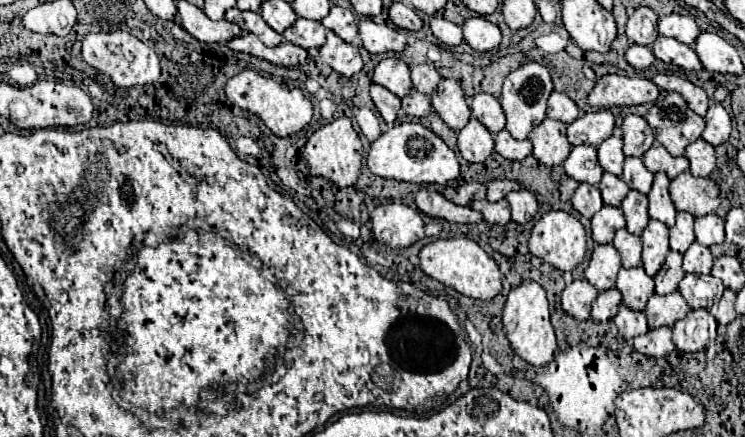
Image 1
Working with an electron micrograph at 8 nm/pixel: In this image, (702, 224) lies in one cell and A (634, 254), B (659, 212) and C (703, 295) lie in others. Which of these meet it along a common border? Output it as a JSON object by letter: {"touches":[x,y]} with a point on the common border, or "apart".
{"A":"apart","B":"apart","C":"apart"}

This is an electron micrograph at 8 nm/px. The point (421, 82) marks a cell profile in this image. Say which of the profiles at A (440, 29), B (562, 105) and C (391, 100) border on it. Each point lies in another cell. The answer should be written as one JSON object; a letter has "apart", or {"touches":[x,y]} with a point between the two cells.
{"A":"apart","B":"apart","C":"apart"}

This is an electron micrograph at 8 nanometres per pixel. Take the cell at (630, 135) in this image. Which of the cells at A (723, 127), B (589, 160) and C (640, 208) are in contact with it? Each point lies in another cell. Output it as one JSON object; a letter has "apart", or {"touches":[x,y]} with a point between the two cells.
{"A":"apart","B":"apart","C":"apart"}

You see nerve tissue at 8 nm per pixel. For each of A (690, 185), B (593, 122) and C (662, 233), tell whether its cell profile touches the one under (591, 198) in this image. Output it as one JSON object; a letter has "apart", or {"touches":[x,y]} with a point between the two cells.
{"A":"apart","B":"apart","C":"apart"}

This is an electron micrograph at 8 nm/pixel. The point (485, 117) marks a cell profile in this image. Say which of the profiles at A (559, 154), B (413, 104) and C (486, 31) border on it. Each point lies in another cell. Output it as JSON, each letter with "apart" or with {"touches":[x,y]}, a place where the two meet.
{"A":"apart","B":"apart","C":"apart"}

